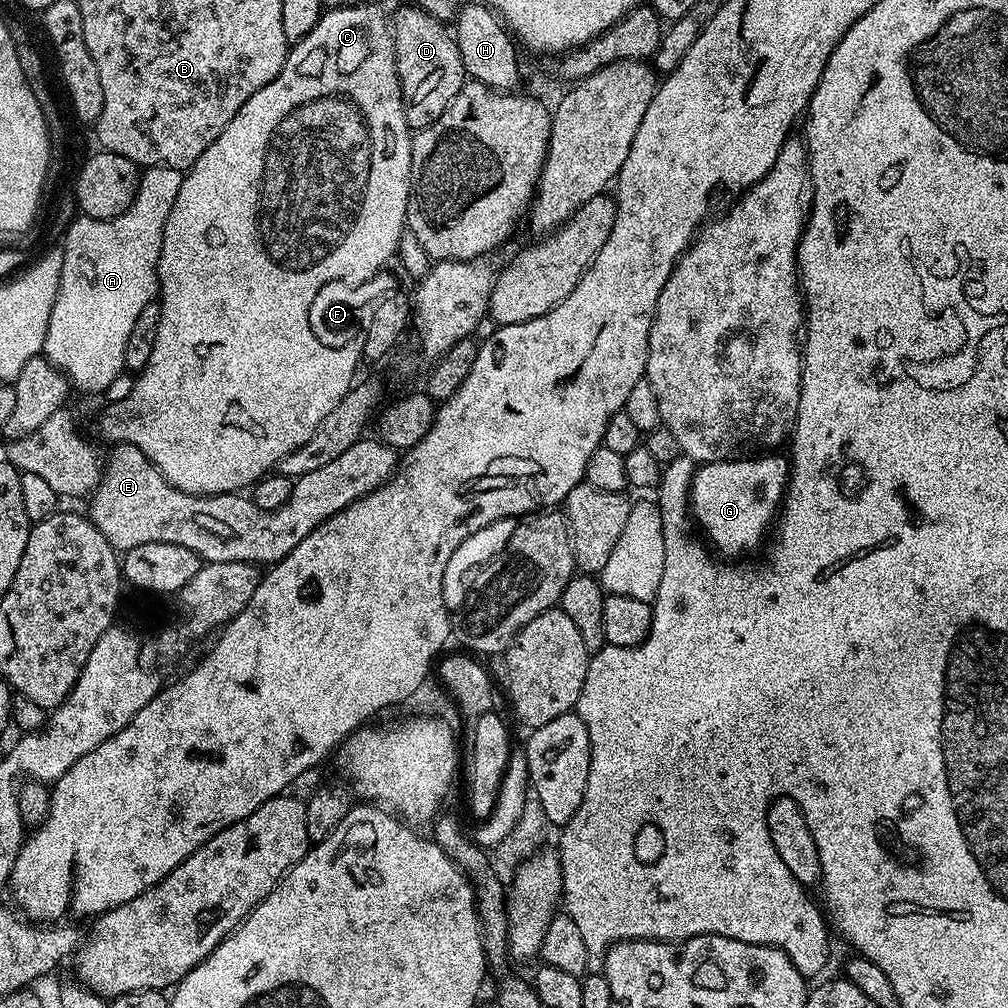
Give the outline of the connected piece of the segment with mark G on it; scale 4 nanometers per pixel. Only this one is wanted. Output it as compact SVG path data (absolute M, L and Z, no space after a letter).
M760 454L755 458L737 458L735 460L719 460L718 462L710 462L709 464L701 464L692 473L692 486L690 489L690 512L696 520L700 523L700 528L702 531L708 535L707 543L711 545L713 549L717 548L721 552L719 555L724 558L744 558L747 552L752 552L760 543L764 540L764 535L769 535L770 529L773 527L774 521L777 519L780 505L784 503L784 498L786 495L786 489L788 486L788 473L790 471L790 464L787 459L784 460L780 454Z

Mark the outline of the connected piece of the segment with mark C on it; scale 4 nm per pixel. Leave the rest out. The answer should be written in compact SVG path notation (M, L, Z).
M353 2L349 8L328 8L321 15L320 21L314 26L314 30L310 30L310 34L306 34L301 40L295 41L289 47L286 62L279 74L274 78L274 82L262 86L262 90L258 90L258 94L254 94L246 102L246 106L242 106L242 110L238 110L238 114L234 114L234 118L230 118L230 126L226 126L226 130L222 130L222 134L218 134L218 138L214 138L214 142L210 142L210 146L206 146L206 150L202 150L202 154L192 163L191 168L184 172L182 190L178 190L178 198L174 198L174 206L170 210L170 218L166 218L166 226L162 234L162 254L158 262L160 317L158 318L158 335L154 338L154 351L150 353L150 362L146 362L144 369L135 377L130 394L121 400L123 406L121 415L123 417L128 416L126 430L130 434L130 444L136 444L138 450L142 450L142 454L146 454L146 458L150 458L150 462L154 462L154 466L160 471L162 478L166 478L166 482L170 482L170 486L195 496L217 496L227 492L239 493L241 490L251 489L257 480L269 475L275 469L278 461L286 458L286 454L298 450L298 446L306 446L306 442L310 442L310 438L314 438L314 430L318 430L318 426L322 426L322 418L326 418L326 414L330 414L330 410L334 410L334 406L338 406L338 402L342 402L345 394L354 387L354 381L357 379L356 367L362 364L361 349L359 347L354 348L355 346L331 348L323 345L311 328L311 303L314 302L315 295L327 283L336 281L353 285L366 283L368 279L374 278L375 275L382 271L388 258L397 253L399 239L408 222L408 199L412 189L413 135L413 129L408 126L406 110L404 109L404 95L398 78L394 38L392 37L392 25L389 17L387 15L384 17L383 10L376 4Z

